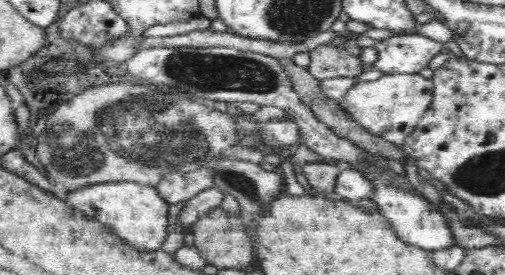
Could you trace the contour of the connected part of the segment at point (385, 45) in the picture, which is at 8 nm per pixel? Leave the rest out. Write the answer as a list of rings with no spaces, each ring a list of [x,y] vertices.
[[[420,34],[392,35],[388,39],[376,40],[373,46],[378,53],[378,58],[373,63],[373,67],[384,74],[418,73],[424,67],[428,67],[432,57],[444,50],[440,42]]]

